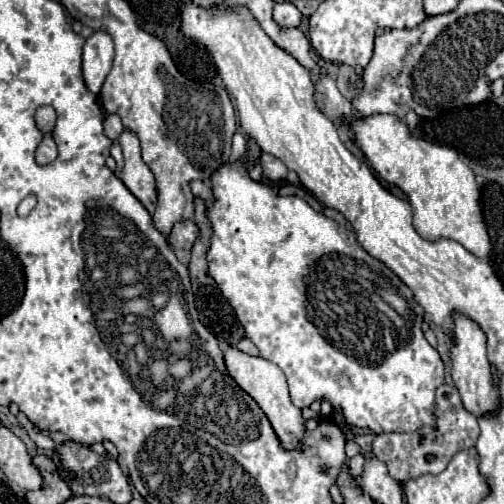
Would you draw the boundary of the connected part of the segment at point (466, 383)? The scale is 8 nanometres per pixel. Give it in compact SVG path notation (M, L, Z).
M455 317L453 335L455 335L455 345L451 345L453 383L459 389L459 395L461 395L465 409L475 417L497 413L497 409L501 407L501 397L499 397L497 387L493 383L491 365L489 365L487 355L485 355L485 333L479 329L477 323L463 319L463 317Z

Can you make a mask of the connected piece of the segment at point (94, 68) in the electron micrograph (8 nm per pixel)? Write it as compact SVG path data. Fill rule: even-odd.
M95 31L83 47L83 81L91 93L99 93L111 69L113 57L115 51L111 37L103 31Z

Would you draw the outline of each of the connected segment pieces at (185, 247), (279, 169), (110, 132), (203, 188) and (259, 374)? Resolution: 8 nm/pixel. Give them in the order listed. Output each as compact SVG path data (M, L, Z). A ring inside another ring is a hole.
M193 221L177 223L173 227L173 233L171 233L169 241L173 243L173 249L177 249L177 251L189 251L191 245L193 245L193 241L195 241L195 237L197 237L197 233L199 233L199 229L197 229L197 225Z
M263 153L261 155L261 165L263 165L265 177L271 179L271 181L283 181L285 175L287 175L287 165L281 159L273 157L273 155Z
M107 115L105 121L103 121L103 129L105 129L105 135L109 139L119 139L119 135L123 133L123 125L121 125L121 119L117 115Z
M193 181L193 183L191 183L191 189L193 189L193 193L195 193L197 197L201 197L203 201L211 201L211 199L213 199L211 189L209 189L207 183L203 183L203 181Z
M227 349L225 351L225 365L227 365L227 371L229 375L237 381L237 385L249 393L257 405L263 409L263 413L267 415L267 419L271 421L277 437L279 437L279 443L285 451L295 451L299 449L299 439L305 439L305 433L307 433L307 425L305 425L305 419L301 415L301 409L295 407L291 403L291 397L289 397L289 385L287 385L287 379L285 375L281 373L281 369L277 365L273 365L271 361L263 359L263 357L251 357L251 355L245 355L237 349Z

